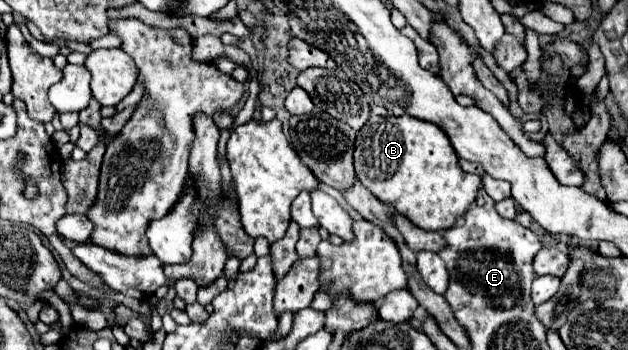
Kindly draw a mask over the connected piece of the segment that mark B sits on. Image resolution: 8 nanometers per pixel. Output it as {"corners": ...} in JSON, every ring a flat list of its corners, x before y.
{"corners":[[370,115,366,125,358,131,356,149,354,149,354,167,360,183,374,195,378,201,394,207,400,215,410,219,424,231,444,231,454,227,456,219,466,213,470,203,474,203,482,181,478,175,464,173,458,165,458,157,446,139,446,133,428,121,418,121,408,115]]}

